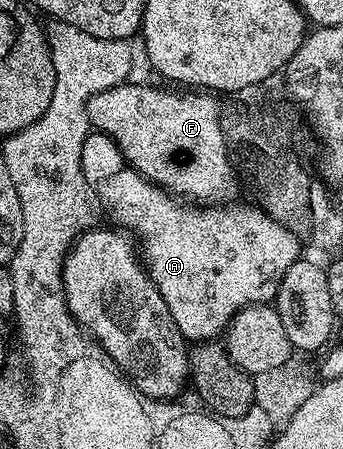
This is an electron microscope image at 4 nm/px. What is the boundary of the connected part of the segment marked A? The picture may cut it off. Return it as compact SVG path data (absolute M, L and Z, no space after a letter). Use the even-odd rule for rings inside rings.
M99 132L89 133L86 144L82 150L82 168L86 180L88 181L91 193L94 195L95 201L104 205L104 210L108 213L108 218L113 227L119 228L129 235L134 236L138 243L139 253L142 255L144 269L148 271L150 280L158 288L158 292L162 292L162 300L166 300L166 308L170 308L170 316L174 316L174 324L178 324L178 328L182 332L182 336L192 344L197 342L207 342L216 340L227 331L228 325L232 322L232 317L242 308L253 304L268 304L273 301L278 292L278 288L282 284L282 276L286 276L286 268L290 268L290 264L294 264L301 257L300 242L295 238L297 236L291 229L279 223L278 220L272 219L268 213L261 209L259 205L254 206L232 206L236 204L185 204L175 194L168 193L161 186L155 186L150 180L146 180L140 175L135 168L128 165L124 161L122 152L116 147L113 138L108 138Z

